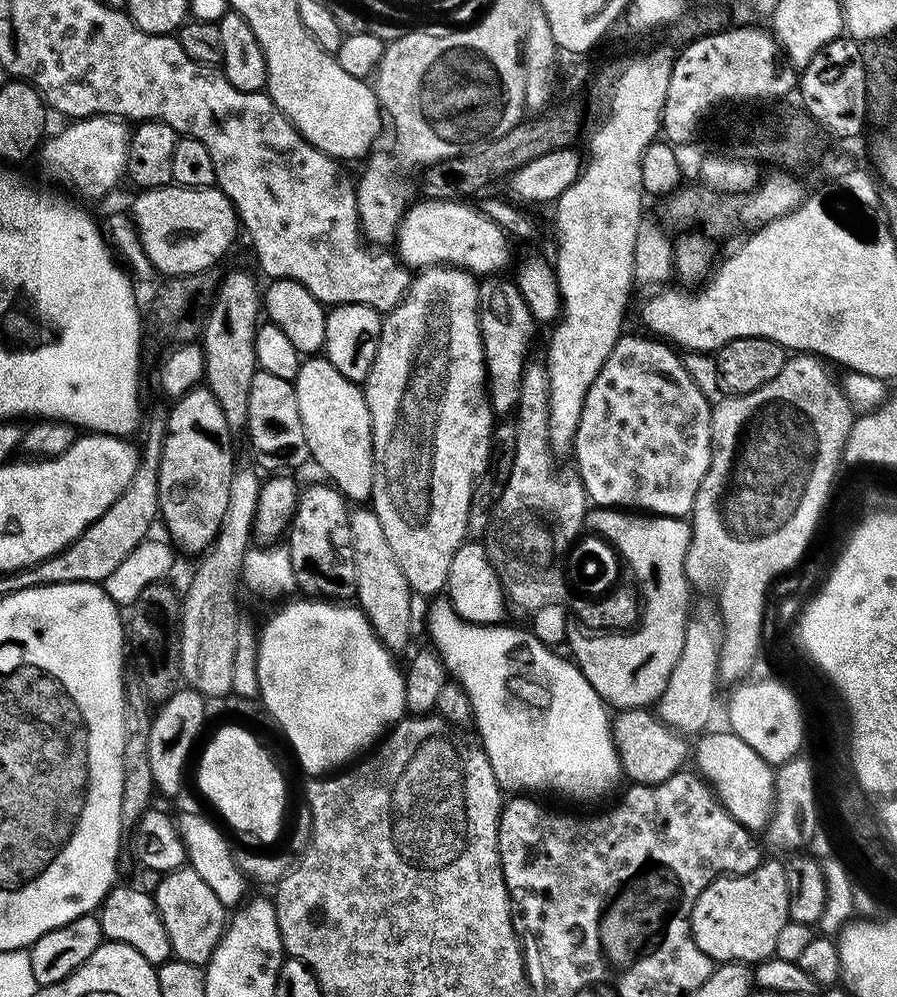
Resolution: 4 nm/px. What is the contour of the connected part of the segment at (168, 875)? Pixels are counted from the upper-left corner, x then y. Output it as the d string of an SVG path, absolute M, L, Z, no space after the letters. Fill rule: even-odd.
M173 867L157 879L160 881L151 897L162 918L162 926L166 926L173 957L204 966L211 958L220 935L224 933L226 905L220 901L218 894L214 894L214 890L210 890L210 886L206 886L206 882L202 882L202 878L192 867L180 867Z

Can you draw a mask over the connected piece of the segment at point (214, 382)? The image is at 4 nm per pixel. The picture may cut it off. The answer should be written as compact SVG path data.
M228 272L224 281L219 281L214 292L211 308L202 321L202 347L204 349L204 380L207 388L218 398L218 406L222 406L222 414L226 414L226 422L233 433L240 434L247 429L248 411L250 410L250 382L254 382L254 374L258 370L255 356L255 336L258 321L262 316L262 288L248 272Z

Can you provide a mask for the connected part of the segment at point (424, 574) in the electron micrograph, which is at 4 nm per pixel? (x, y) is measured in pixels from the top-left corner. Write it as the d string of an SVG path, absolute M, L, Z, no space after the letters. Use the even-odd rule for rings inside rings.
M429 266L419 273L420 276L411 281L408 293L400 301L398 307L383 317L380 326L380 341L378 354L374 358L374 366L370 370L368 379L363 381L364 397L370 410L372 423L372 465L374 478L372 479L372 495L370 507L374 514L378 514L378 522L382 522L382 531L390 542L390 550L394 550L394 558L398 558L398 566L402 566L402 574L406 574L408 587L417 597L428 596L436 598L447 589L450 562L454 562L454 554L465 543L468 536L466 518L470 510L472 487L476 478L486 466L488 455L492 449L492 420L493 405L488 403L486 391L486 366L484 365L484 351L482 350L482 334L480 333L480 289L478 280L473 273L465 272L462 268L451 266Z

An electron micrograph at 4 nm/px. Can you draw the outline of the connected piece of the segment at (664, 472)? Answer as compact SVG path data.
M621 335L614 350L610 350L610 358L606 358L602 370L598 370L598 378L594 378L586 394L582 418L578 422L574 441L575 471L593 505L643 510L669 518L687 517L694 506L694 494L698 494L698 486L702 486L702 478L706 478L706 470L710 470L710 400L704 397L687 366L667 343L644 336Z

